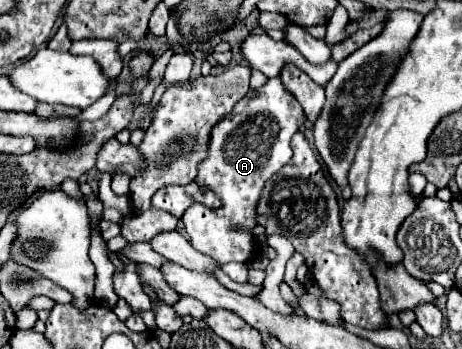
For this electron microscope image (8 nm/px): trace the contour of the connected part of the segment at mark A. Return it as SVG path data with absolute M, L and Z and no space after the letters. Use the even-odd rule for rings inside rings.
M275 77L269 79L257 93L251 91L247 97L243 97L233 107L233 113L229 113L229 117L225 117L225 121L213 129L213 137L209 141L209 157L201 163L197 183L215 191L223 199L223 207L214 210L193 205L181 217L185 231L199 253L213 257L221 265L229 261L247 263L249 259L257 257L251 233L251 229L257 225L257 197L261 195L267 179L289 163L293 155L289 141L303 123L305 113L301 105L291 93L285 91L281 79ZM235 225L241 229L235 231Z

